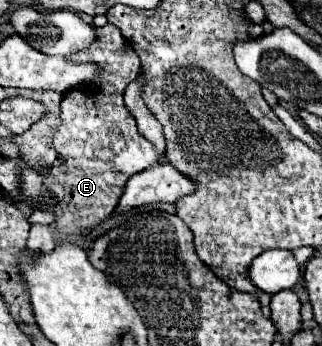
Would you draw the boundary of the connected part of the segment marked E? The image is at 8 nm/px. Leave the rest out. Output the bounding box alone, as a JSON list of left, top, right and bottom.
[18,24,162,242]

